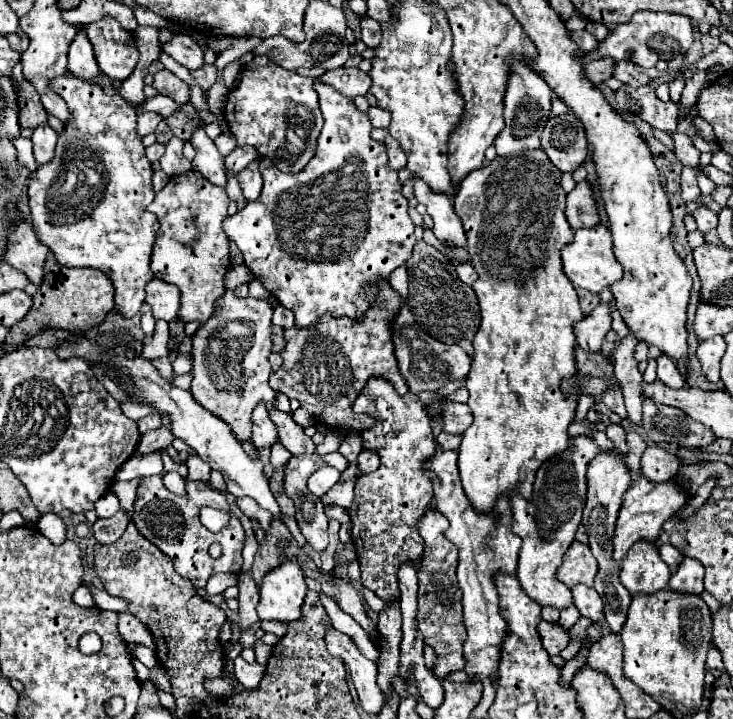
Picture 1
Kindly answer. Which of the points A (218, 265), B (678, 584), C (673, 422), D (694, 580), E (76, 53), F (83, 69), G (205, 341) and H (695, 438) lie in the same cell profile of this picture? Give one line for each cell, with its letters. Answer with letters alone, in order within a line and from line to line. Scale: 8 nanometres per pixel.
A
B D
C H
E F
G

